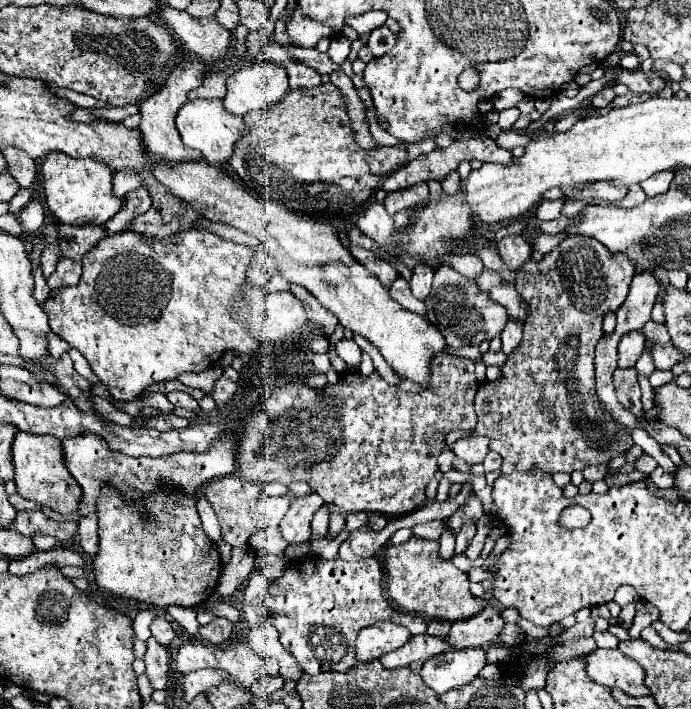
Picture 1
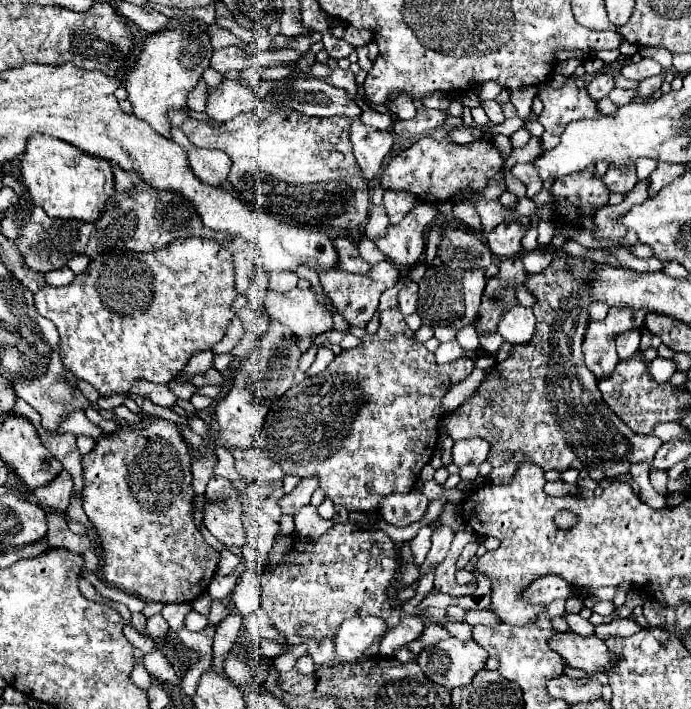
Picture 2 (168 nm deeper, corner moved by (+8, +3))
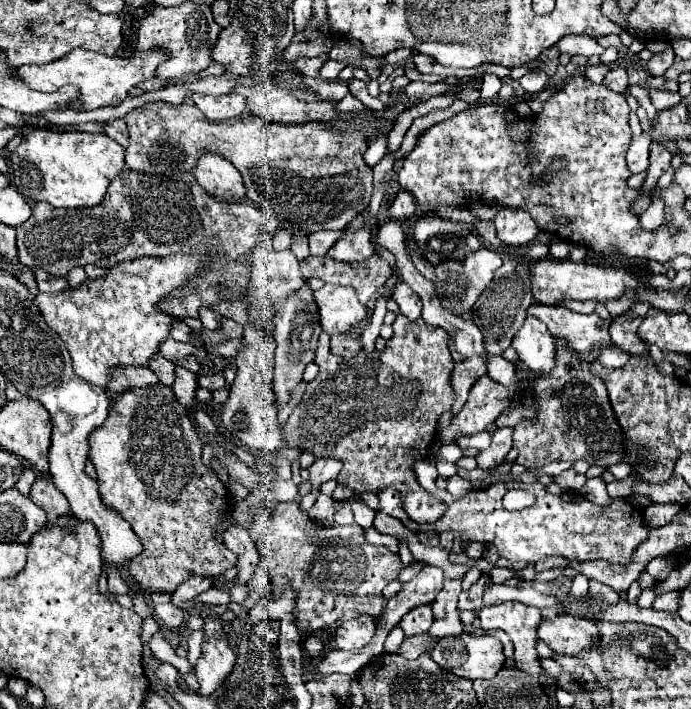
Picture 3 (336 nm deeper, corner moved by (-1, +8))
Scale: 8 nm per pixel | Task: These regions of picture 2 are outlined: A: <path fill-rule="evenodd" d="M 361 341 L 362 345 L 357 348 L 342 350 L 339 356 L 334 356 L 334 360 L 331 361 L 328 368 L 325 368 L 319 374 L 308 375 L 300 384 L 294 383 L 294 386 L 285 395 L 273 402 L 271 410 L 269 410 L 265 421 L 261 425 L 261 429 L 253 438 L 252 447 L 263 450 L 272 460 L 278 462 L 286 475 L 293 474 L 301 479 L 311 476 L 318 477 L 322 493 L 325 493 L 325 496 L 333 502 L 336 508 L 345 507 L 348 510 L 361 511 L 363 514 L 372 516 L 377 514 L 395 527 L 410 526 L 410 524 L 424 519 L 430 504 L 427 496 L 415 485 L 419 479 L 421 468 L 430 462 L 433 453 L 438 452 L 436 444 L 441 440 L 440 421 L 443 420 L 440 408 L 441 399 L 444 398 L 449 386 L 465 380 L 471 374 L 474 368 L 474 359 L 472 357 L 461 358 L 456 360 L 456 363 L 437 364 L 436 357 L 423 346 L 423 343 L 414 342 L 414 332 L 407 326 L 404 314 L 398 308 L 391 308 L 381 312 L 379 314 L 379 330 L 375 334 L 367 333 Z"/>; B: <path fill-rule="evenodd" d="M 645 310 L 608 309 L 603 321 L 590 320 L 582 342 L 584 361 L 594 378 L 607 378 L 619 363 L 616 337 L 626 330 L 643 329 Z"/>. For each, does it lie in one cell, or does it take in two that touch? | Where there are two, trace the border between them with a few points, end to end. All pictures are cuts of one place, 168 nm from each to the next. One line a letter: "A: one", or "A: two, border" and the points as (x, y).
A: two, border (414, 485), (407, 492), (391, 492), (379, 503), (377, 513)
B: one

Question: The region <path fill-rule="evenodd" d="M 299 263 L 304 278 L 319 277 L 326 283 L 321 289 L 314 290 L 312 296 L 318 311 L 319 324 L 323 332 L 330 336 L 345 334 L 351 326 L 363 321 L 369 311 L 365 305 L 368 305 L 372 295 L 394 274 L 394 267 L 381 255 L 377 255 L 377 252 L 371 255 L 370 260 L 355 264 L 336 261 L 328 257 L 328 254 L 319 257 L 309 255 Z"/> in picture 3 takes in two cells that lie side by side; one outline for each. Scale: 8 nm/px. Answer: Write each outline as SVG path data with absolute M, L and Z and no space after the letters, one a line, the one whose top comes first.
M377 252L371 255L370 260L355 264L336 261L328 254L319 257L309 255L299 263L304 278L319 277L325 283L350 286L364 306L394 274L394 267Z
M326 283L321 289L314 290L312 296L318 311L319 324L322 326L323 332L330 336L345 334L351 326L363 321L369 311L357 298L354 288L350 288L350 286Z

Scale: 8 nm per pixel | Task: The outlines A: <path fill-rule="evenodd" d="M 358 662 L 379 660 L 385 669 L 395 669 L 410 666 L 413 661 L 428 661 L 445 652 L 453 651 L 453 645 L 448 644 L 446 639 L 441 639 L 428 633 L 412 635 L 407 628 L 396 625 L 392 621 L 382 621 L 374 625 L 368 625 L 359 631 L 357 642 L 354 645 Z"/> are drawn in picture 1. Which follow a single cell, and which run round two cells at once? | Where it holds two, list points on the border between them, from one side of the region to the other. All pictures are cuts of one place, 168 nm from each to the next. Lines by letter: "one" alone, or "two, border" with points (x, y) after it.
A: two, border (411, 636), (400, 647), (386, 652), (377, 659)

